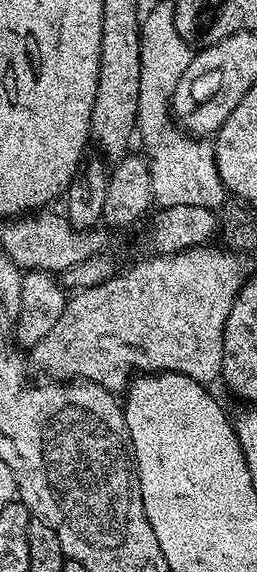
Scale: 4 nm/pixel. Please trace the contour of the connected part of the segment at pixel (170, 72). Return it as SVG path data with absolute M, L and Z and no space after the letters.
M173 23L168 28L141 27L140 30L140 89L138 90L138 118L136 127L138 136L144 139L148 147L146 151L148 174L152 199L160 208L170 206L206 206L213 210L219 209L226 199L226 189L220 181L218 166L216 165L216 149L213 141L208 138L197 138L185 134L174 123L172 110L172 95L186 70L190 66L194 55L193 45L188 44L178 34L178 26Z

